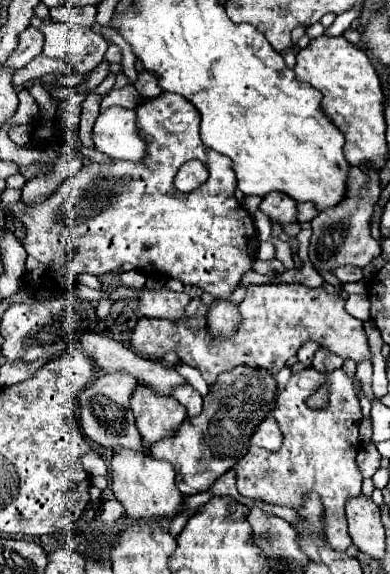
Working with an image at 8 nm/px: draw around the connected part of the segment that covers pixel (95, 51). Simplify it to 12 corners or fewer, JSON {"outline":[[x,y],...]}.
{"outline":[[46,17],[44,55],[96,69],[108,49],[84,25]]}

